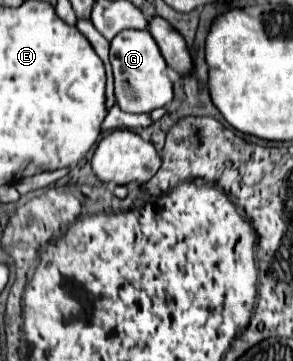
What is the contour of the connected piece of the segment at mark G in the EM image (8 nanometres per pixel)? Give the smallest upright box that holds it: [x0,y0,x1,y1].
[110,30,174,114]

